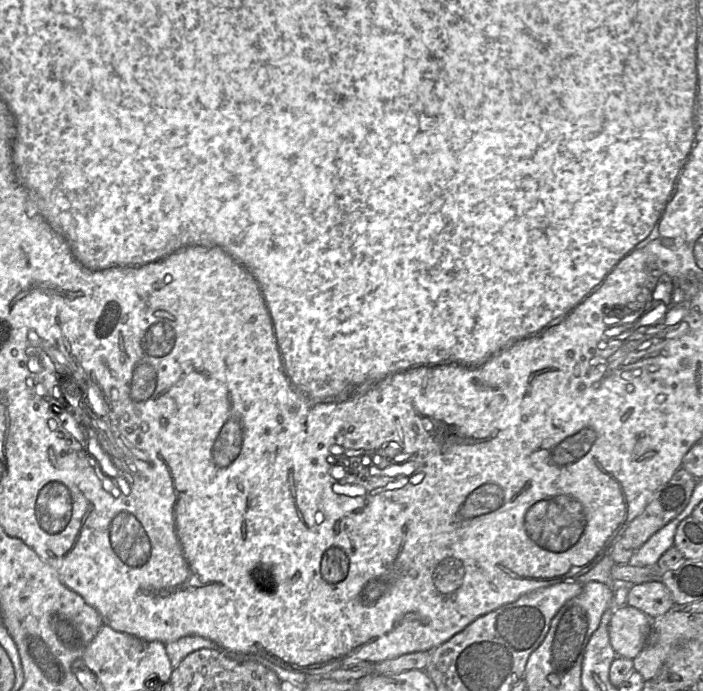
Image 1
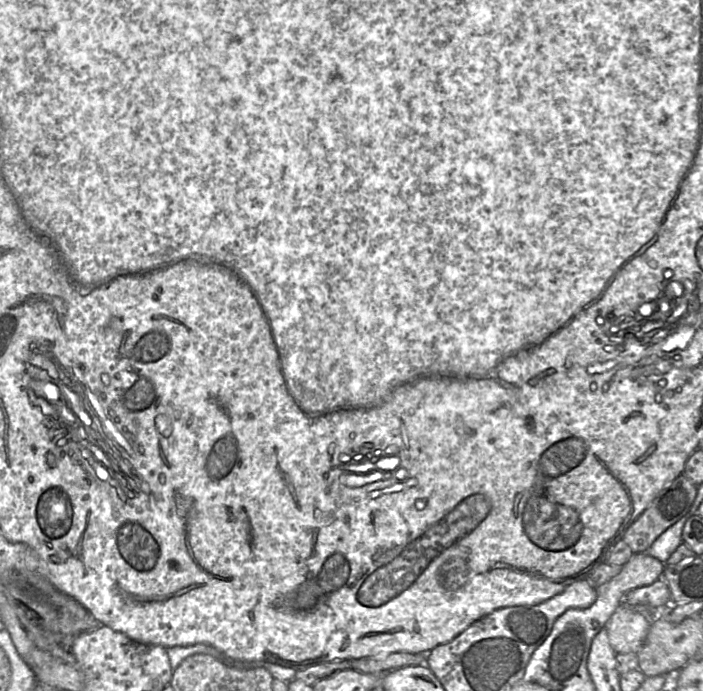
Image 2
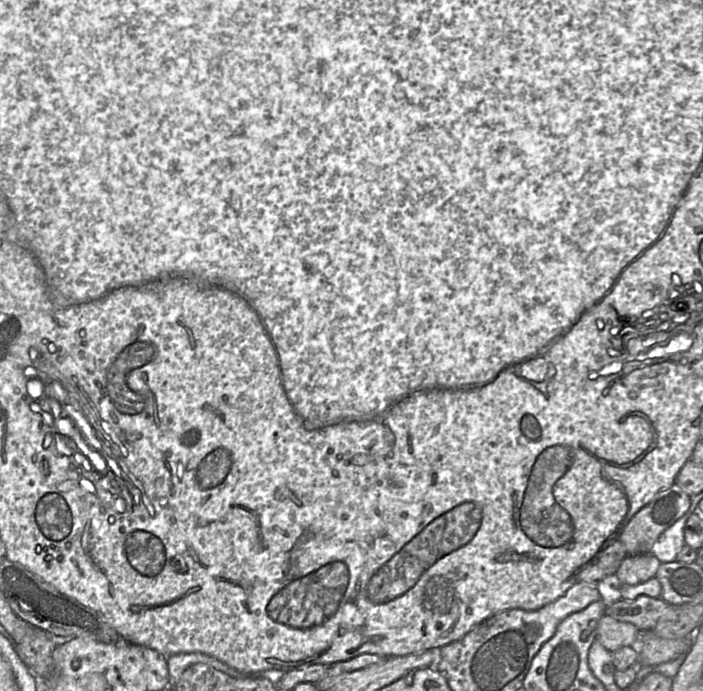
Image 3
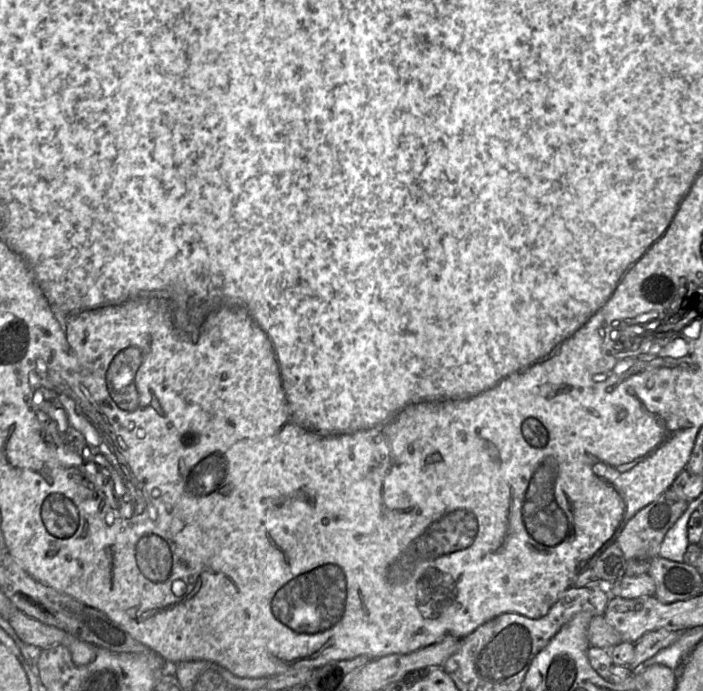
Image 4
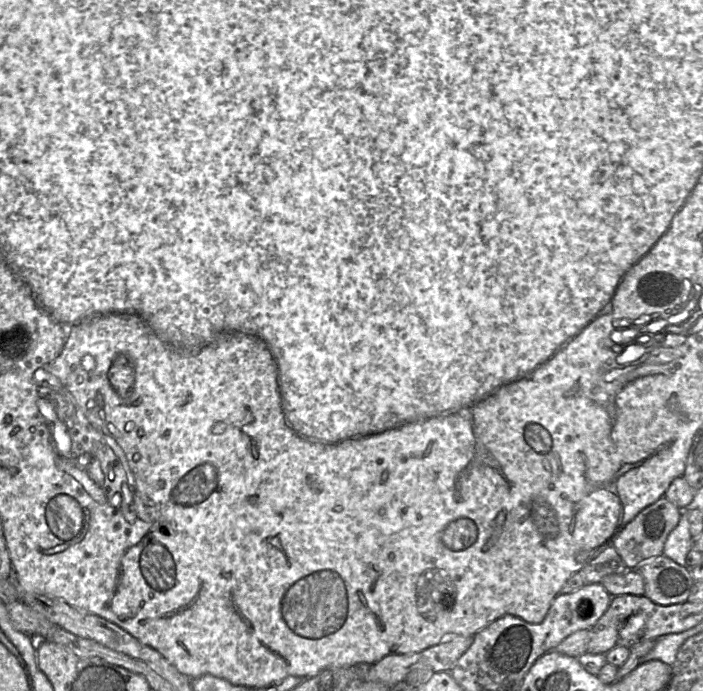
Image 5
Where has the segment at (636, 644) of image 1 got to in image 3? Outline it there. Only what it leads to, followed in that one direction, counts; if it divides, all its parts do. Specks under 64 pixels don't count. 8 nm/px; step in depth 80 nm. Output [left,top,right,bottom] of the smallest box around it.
[596,614,641,653]

